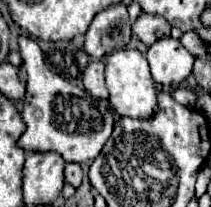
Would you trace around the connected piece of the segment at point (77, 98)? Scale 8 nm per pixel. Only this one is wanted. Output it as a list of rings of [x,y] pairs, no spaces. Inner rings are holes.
[[[20,35],[18,45],[22,55],[22,67],[26,69],[28,75],[22,109],[26,131],[16,141],[18,147],[34,153],[54,151],[62,155],[66,163],[68,161],[84,163],[96,159],[100,155],[100,149],[104,147],[104,141],[108,141],[108,137],[112,135],[114,121],[110,105],[100,99],[94,99],[86,89],[80,89],[70,81],[62,79],[60,75],[52,73],[42,61],[42,51],[34,39]]]

